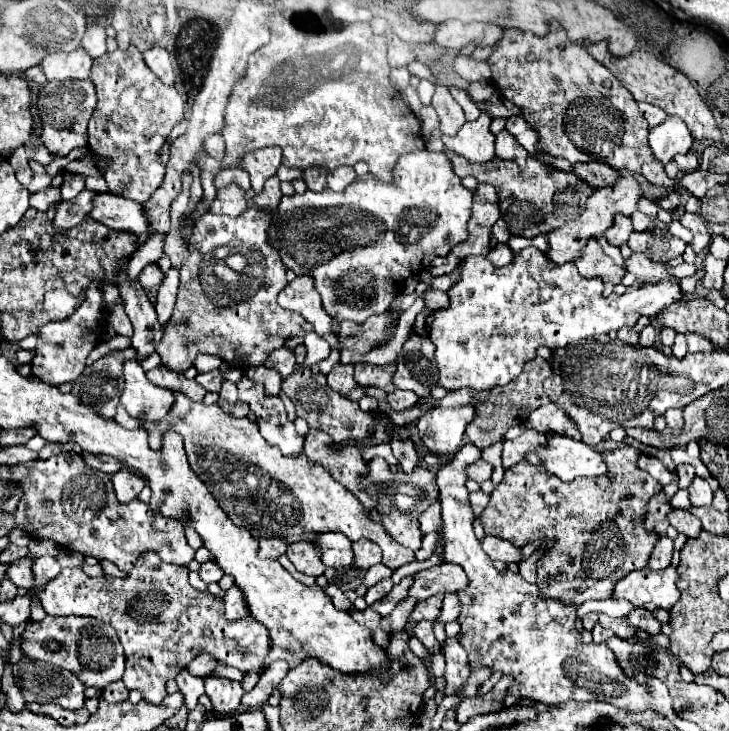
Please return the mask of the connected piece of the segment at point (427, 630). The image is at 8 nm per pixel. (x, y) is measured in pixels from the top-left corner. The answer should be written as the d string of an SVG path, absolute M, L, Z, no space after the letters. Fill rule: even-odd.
M427 620L419 622L419 624L413 628L413 634L415 634L433 654L439 652L439 642L435 640L435 634L433 634L433 622L427 622Z

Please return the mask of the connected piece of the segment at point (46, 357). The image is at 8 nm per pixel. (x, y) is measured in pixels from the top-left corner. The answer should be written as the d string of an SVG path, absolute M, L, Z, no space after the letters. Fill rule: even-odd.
M91 282L85 290L85 300L83 304L77 306L73 316L57 322L49 322L39 328L37 332L37 348L35 356L29 362L33 376L43 378L43 382L61 386L65 382L73 382L85 368L85 360L89 352L101 342L103 338L103 290L99 288L97 282Z

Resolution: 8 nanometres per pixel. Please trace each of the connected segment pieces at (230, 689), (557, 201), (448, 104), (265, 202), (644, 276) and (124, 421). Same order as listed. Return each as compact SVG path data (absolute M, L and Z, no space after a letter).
M207 676L205 678L205 694L211 698L213 710L217 714L231 714L241 704L243 686L241 686L241 682L233 682L227 678Z
M449 152L449 158L453 162L453 170L457 176L473 176L479 182L493 184L497 188L499 196L499 208L503 214L503 220L507 222L511 234L519 234L525 238L535 238L539 234L547 234L555 230L555 226L577 218L583 212L583 202L589 198L593 188L583 182L579 176L567 174L567 172L547 172L543 164L539 164L535 158L527 160L525 168L519 168L511 160L497 160L497 170L485 170L485 164L473 164L467 162L463 156L457 156L455 152Z
M437 86L433 94L433 108L439 116L439 130L443 136L455 136L465 124L465 114L461 106L453 100L447 86Z
M271 176L267 182L265 182L265 190L261 194L257 194L253 198L255 206L257 208L263 208L263 210L275 210L279 206L279 200L281 200L281 188L279 188L279 178L277 176Z
M633 254L627 260L627 270L631 274L635 274L641 282L661 282L661 280L677 282L679 280L675 274L669 272L665 262L653 262L651 258L647 258L643 254Z
M121 404L117 406L115 420L117 420L117 422L123 426L123 428L135 428L135 426L139 426L139 422L137 422L135 418L131 418L131 416L127 414L127 410L123 410L123 406L121 406Z

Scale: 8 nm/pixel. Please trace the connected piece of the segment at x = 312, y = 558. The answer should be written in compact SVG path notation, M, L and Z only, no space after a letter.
M293 542L287 546L287 556L293 562L295 570L307 576L321 576L325 572L325 566L319 558L319 552L315 550L315 546L311 546L311 542Z

